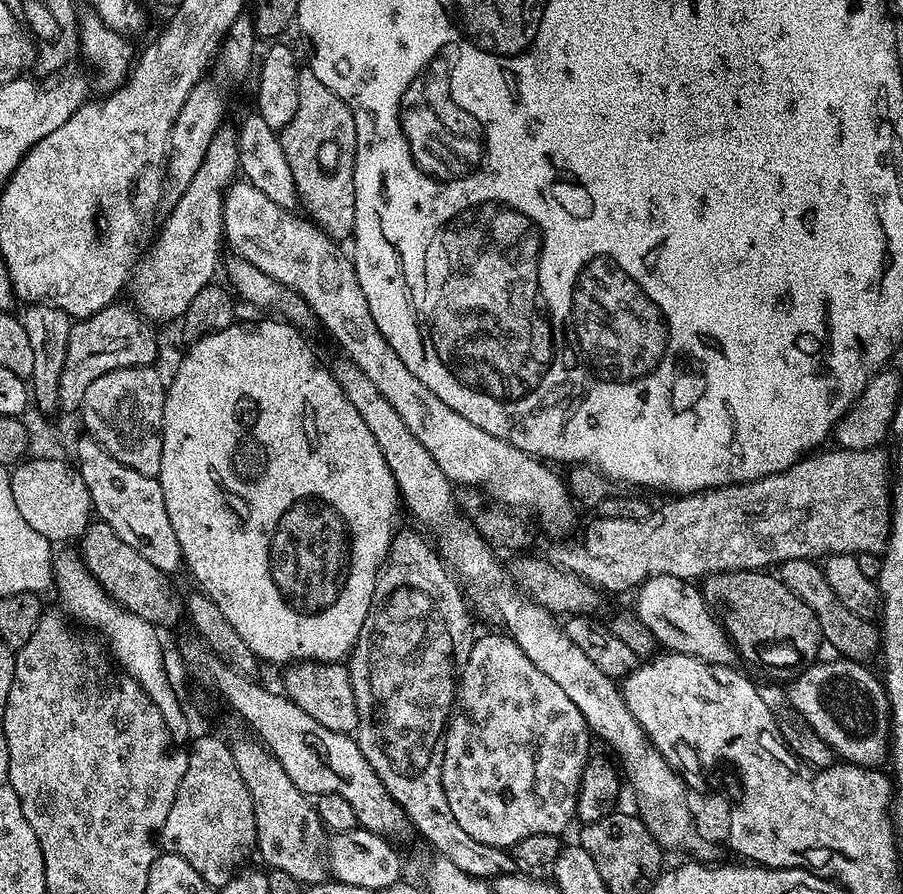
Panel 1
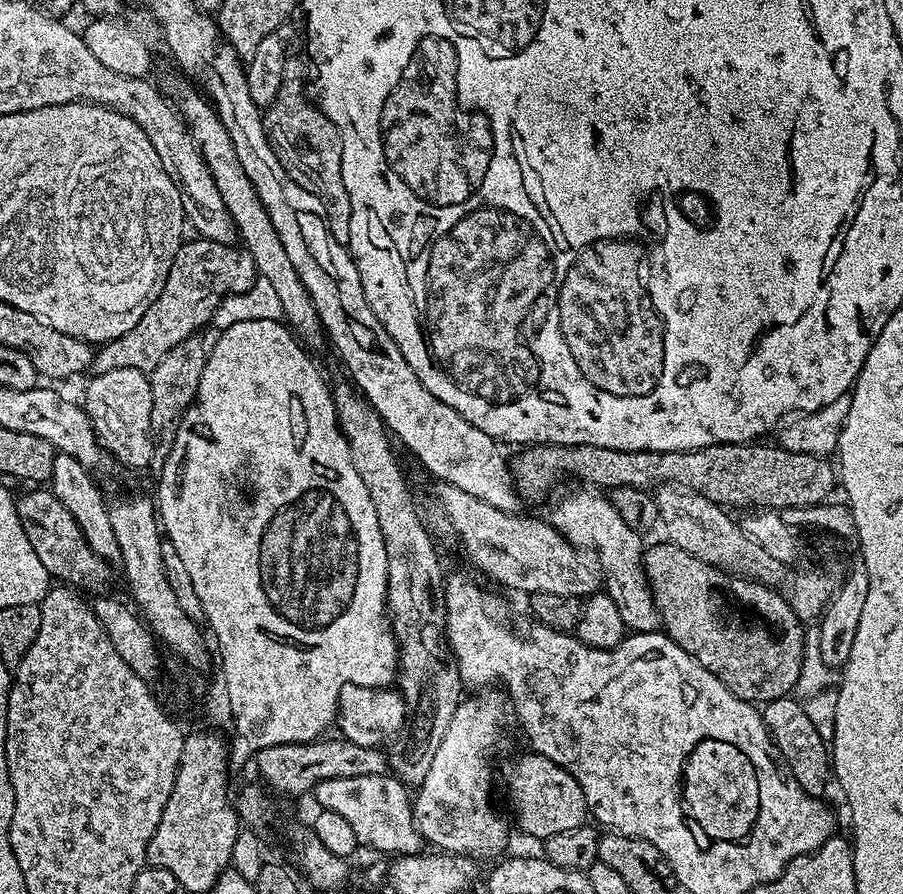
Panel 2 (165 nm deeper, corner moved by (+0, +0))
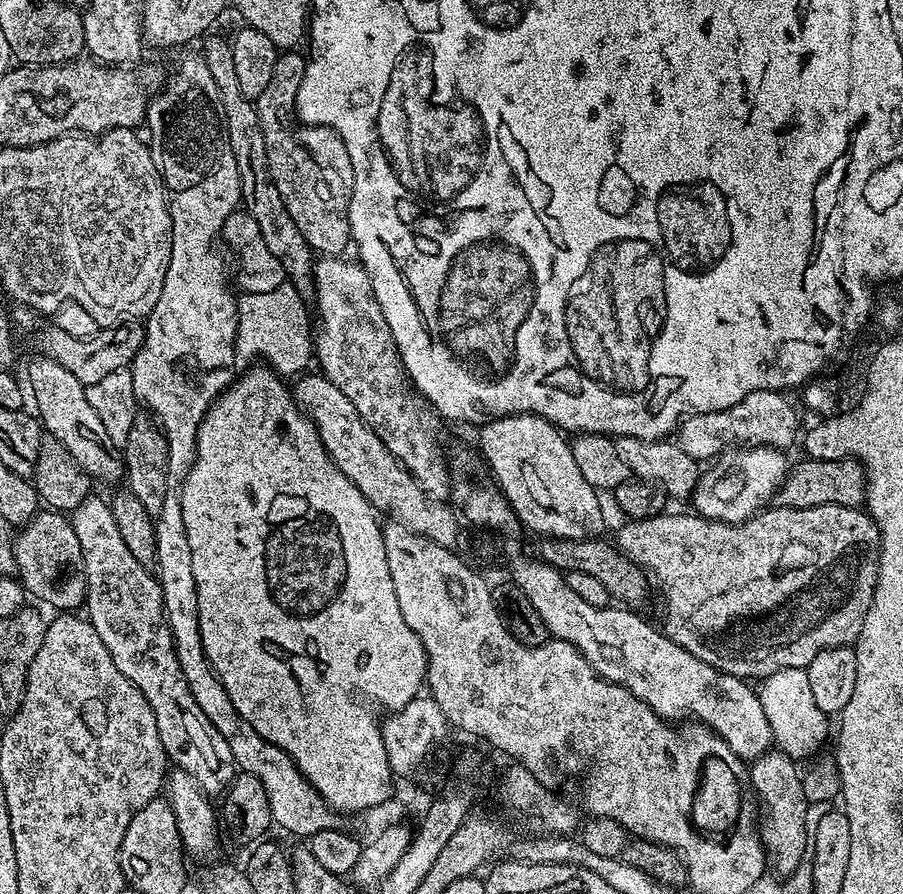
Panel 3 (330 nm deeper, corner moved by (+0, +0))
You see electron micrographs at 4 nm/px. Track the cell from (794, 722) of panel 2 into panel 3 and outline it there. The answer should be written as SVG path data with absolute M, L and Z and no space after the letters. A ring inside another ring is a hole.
M769 750L763 752L750 764L750 788L756 791L760 804L764 807L764 832L762 839L766 860L772 864L775 875L783 878L791 875L796 868L805 863L810 852L810 805L803 789L803 775L797 761L784 752Z

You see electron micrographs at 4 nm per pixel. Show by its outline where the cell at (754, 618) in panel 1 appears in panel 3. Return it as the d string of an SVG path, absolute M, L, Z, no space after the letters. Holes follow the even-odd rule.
M544 538L539 541L539 559L545 564L559 568L561 572L581 572L582 574L594 574L602 586L606 586L609 597L613 601L623 602L628 606L640 606L650 592L650 584L645 573L637 568L632 561L620 555L620 549L613 543L604 541L604 538L593 538L591 540L557 540L555 538Z

